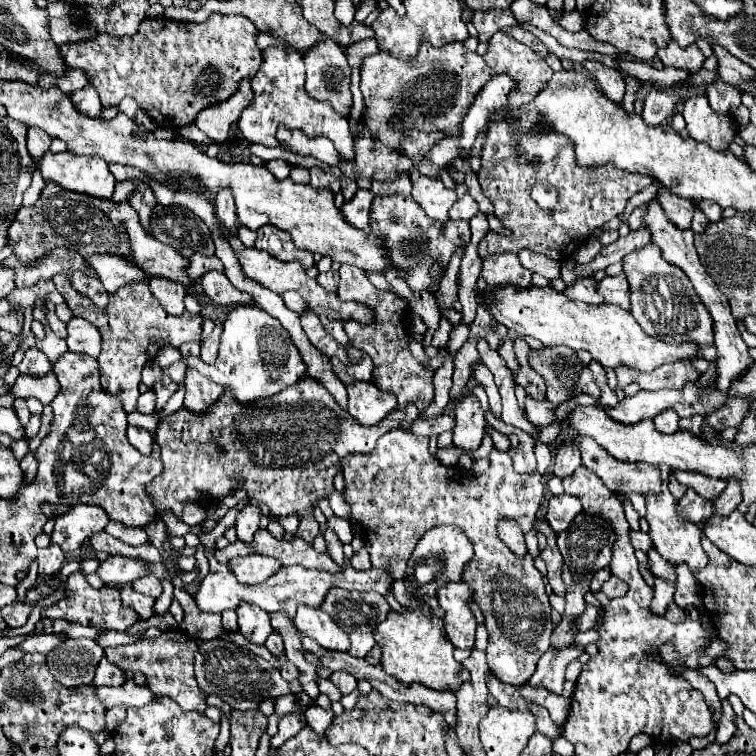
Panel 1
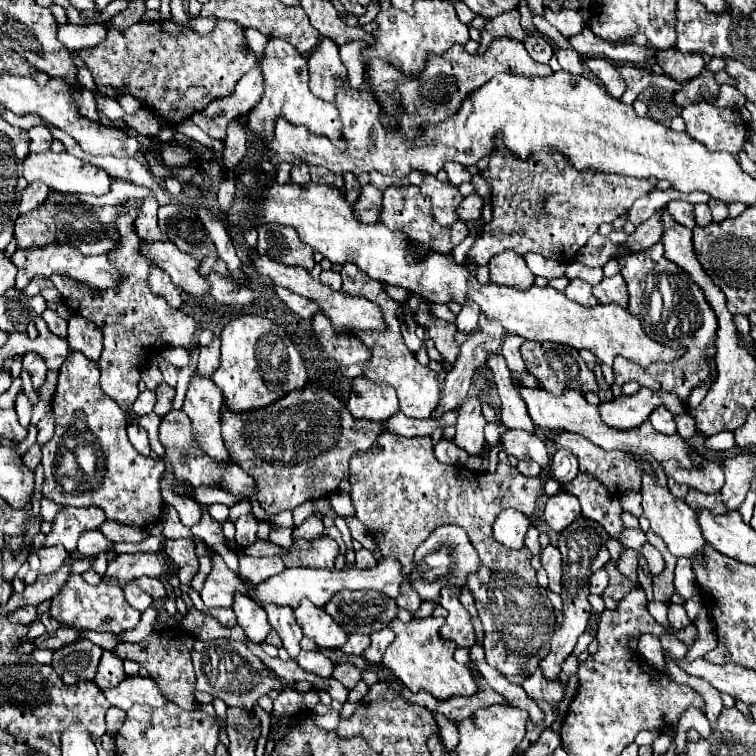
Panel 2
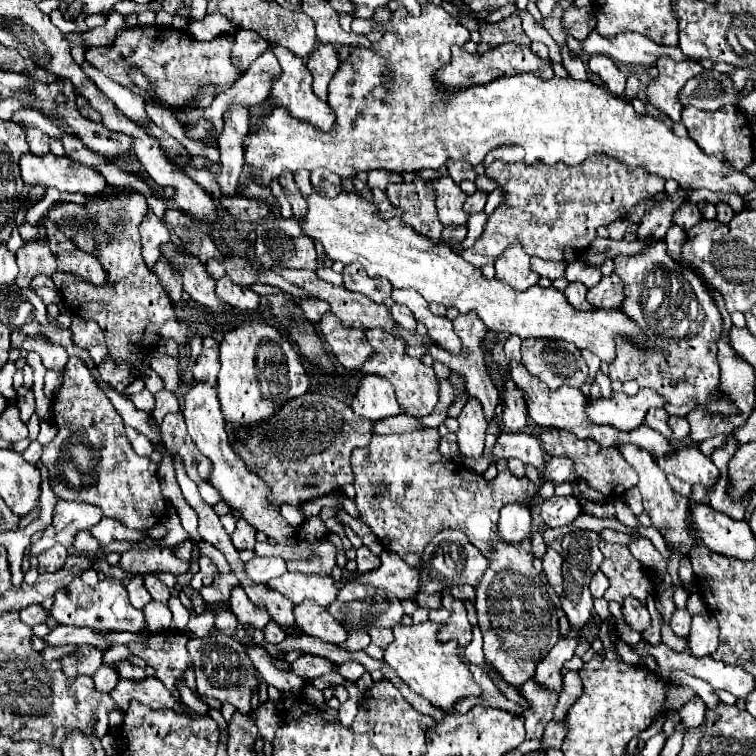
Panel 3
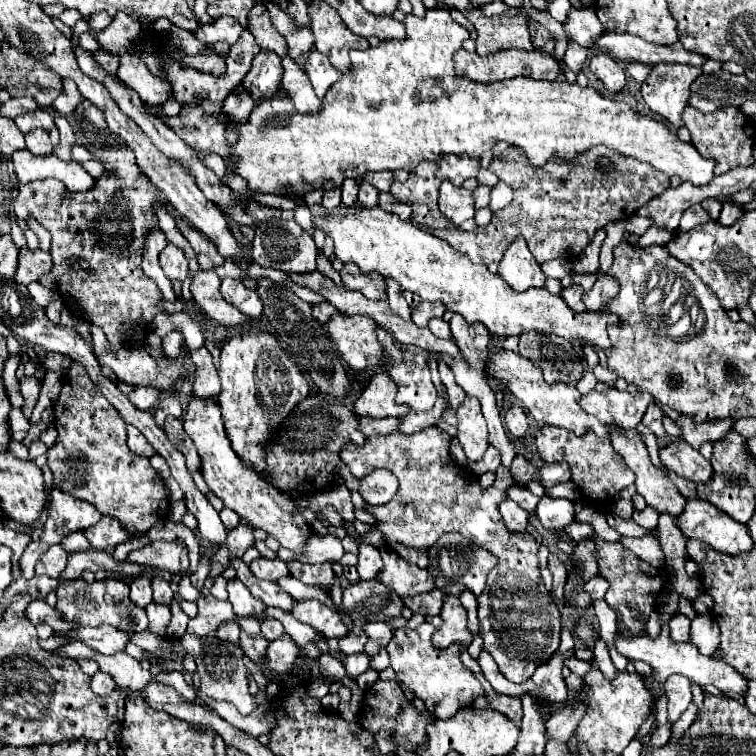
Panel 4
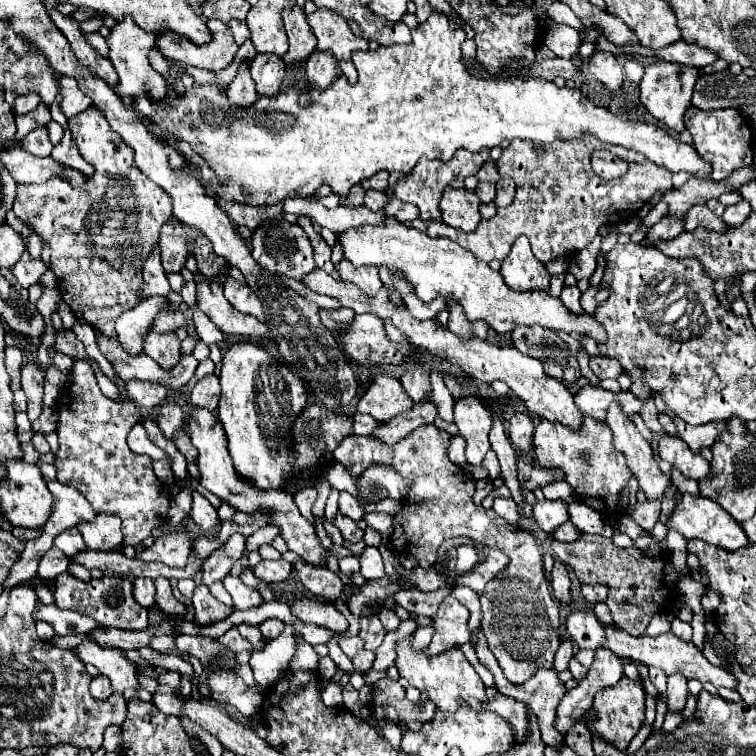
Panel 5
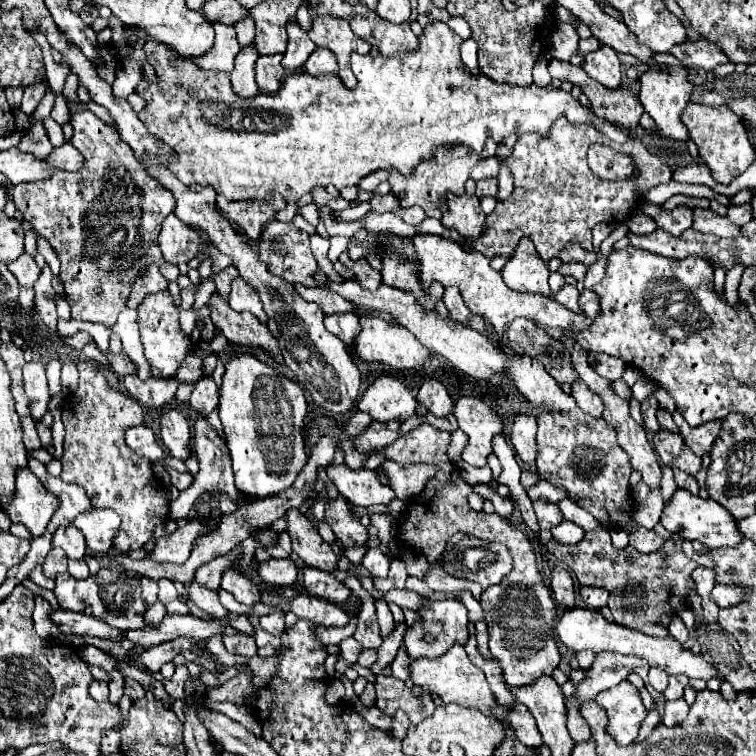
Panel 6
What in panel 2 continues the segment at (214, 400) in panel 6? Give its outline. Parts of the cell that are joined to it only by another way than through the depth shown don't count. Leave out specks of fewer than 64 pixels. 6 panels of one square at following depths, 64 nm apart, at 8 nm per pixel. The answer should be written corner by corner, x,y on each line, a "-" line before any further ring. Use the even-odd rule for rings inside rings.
214,336
214,340
208,346
200,346
200,358
198,358
198,374
210,376
220,362
220,336

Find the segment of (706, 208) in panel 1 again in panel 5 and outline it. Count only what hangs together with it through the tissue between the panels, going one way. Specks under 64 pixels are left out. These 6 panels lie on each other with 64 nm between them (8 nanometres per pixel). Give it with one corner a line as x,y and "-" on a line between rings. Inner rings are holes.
742,200
742,202
734,204
734,206
726,206
726,210
724,210
724,214
722,214
722,220
724,220
724,224
728,224
728,226
736,226
736,224
742,224
742,222
748,218
750,212
752,212
750,204
748,204
746,200

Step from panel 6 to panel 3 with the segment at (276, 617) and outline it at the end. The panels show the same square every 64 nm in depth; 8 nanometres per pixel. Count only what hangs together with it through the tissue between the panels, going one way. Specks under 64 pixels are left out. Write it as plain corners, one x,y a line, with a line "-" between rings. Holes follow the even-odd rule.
270,622
268,628
264,628
264,638
270,644
280,644
286,638
286,634
280,630
280,626
276,626
276,622

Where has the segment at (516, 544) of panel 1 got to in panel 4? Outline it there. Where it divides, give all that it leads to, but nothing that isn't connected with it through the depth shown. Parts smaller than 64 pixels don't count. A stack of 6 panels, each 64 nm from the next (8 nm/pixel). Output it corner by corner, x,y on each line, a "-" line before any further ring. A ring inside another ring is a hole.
504,500
504,504
500,504
500,514
502,514
504,524
510,534
524,534
526,532
530,514
526,510
522,510
516,502

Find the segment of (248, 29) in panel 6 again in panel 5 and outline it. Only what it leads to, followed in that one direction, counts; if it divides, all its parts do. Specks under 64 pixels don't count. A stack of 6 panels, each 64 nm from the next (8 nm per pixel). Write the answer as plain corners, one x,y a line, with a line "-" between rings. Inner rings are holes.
231,21
231,25
228,24
228,30
232,32
232,38
234,38
234,42
236,42
238,46
240,46
240,44
242,44
242,42
244,42
248,36
250,36
250,32
248,32
248,26
245,21

